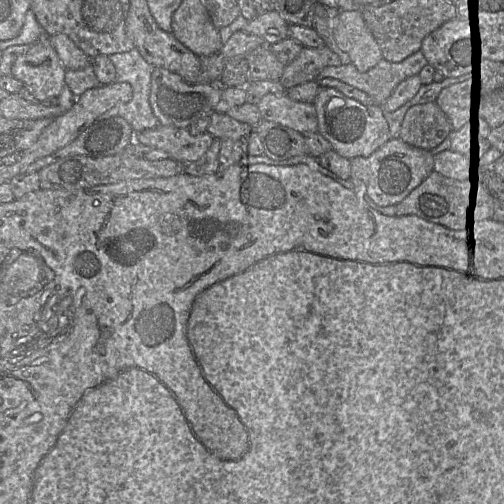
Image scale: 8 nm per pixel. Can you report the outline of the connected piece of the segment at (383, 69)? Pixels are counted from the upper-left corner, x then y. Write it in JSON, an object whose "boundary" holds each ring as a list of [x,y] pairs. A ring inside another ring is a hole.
{"boundary":[[[420,50],[398,63],[383,58],[366,72],[360,72],[351,62],[340,66],[327,66],[320,71],[318,77],[338,79],[366,93],[373,104],[382,105],[401,82],[418,75],[427,64]]]}

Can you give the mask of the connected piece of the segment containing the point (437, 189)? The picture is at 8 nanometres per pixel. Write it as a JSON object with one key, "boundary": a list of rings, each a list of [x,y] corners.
{"boundary":[[[433,171],[394,207],[396,216],[417,216],[445,227],[459,227],[488,220],[488,190],[481,181],[451,179]]]}

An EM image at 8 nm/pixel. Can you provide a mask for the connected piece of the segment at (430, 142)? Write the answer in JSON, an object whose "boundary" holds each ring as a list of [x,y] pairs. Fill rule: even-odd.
{"boundary":[[[435,103],[410,107],[401,122],[397,138],[424,150],[433,150],[451,132],[451,123]]]}

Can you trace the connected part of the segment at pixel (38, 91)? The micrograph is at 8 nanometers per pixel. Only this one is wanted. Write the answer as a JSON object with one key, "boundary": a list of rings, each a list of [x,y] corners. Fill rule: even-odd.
{"boundary":[[[42,35],[33,42],[29,50],[15,60],[11,69],[11,76],[21,81],[38,101],[57,98],[65,85],[66,69],[60,63],[48,37],[47,35]]]}

